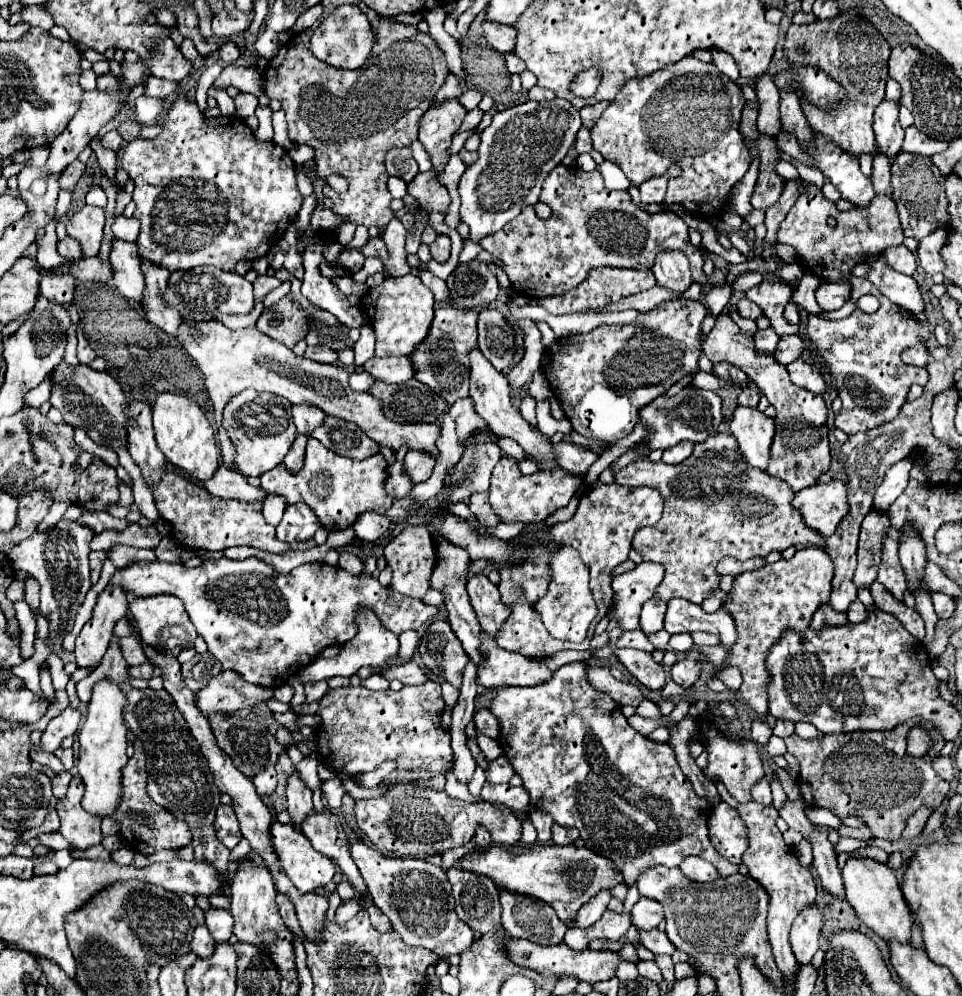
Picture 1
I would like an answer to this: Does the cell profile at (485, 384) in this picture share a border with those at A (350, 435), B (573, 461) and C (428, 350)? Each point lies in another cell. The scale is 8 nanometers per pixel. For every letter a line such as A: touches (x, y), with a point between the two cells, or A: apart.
A: apart
B: touches (553, 453)
C: touches (469, 370)

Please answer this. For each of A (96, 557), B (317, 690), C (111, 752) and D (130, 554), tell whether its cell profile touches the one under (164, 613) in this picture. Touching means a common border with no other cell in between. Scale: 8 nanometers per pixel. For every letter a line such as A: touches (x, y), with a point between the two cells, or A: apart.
A: apart
B: apart
C: apart
D: apart

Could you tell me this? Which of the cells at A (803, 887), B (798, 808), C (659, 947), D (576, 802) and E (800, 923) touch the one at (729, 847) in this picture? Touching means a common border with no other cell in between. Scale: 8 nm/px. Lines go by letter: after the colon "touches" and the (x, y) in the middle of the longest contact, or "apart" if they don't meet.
A: touches (745, 833)
B: apart
C: apart
D: touches (712, 843)
E: apart

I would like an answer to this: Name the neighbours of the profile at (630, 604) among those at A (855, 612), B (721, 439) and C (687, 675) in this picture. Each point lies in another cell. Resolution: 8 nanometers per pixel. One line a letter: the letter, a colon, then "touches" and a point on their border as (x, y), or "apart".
A: apart
B: touches (663, 573)
C: apart

